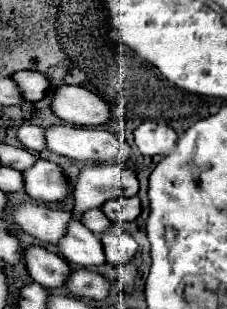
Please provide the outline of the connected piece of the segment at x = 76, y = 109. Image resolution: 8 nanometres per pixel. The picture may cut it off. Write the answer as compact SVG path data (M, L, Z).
M58 86L52 100L52 110L58 118L76 126L100 126L82 122L110 122L110 106L94 92L82 86Z

